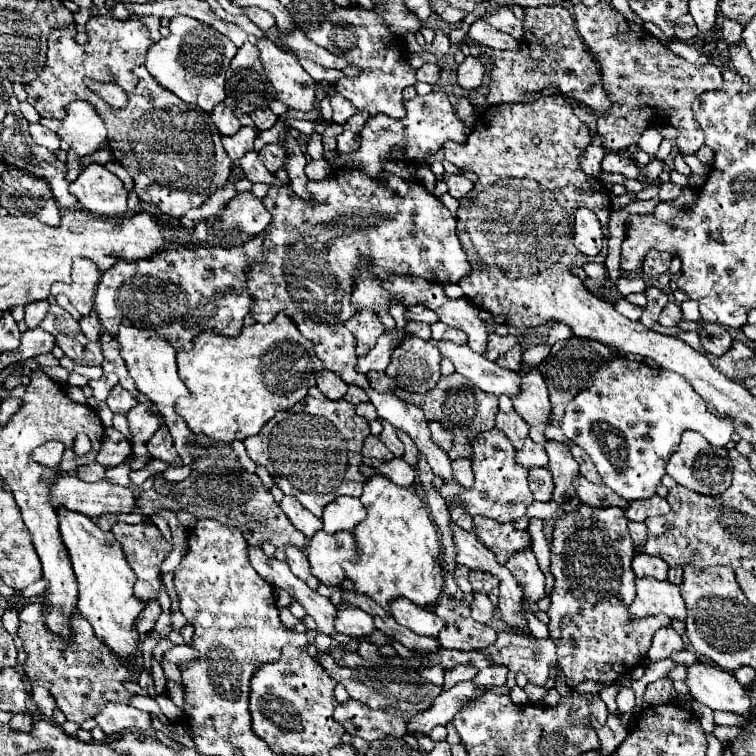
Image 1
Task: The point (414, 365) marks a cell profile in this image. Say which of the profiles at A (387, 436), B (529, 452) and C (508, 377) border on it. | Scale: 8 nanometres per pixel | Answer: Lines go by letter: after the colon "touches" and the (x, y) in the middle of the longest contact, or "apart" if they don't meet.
A: apart
B: apart
C: touches (437, 348)

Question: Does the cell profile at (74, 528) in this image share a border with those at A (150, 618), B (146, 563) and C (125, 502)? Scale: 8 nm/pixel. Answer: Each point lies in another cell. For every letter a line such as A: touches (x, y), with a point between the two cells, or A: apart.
A: touches (135, 621)
B: touches (129, 566)
C: touches (74, 510)

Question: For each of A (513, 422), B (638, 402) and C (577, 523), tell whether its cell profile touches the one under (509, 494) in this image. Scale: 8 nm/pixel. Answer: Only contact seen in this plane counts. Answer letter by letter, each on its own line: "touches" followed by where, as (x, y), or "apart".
A: touches (506, 437)
B: apart
C: apart

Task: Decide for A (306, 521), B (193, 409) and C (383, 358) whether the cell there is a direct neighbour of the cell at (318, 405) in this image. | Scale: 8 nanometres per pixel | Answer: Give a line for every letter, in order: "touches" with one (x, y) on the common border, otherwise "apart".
A: touches (303, 506)
B: touches (278, 412)
C: apart

